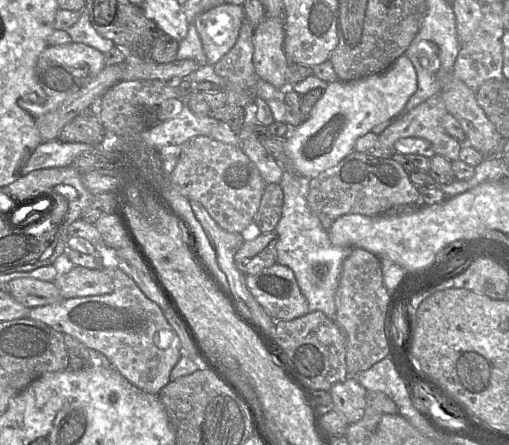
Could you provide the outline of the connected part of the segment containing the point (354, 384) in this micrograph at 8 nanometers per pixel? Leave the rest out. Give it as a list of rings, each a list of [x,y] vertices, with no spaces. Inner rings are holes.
[[[348,376],[343,382],[332,385],[330,394],[333,408],[341,412],[349,424],[356,423],[364,416],[367,390],[356,376]]]

